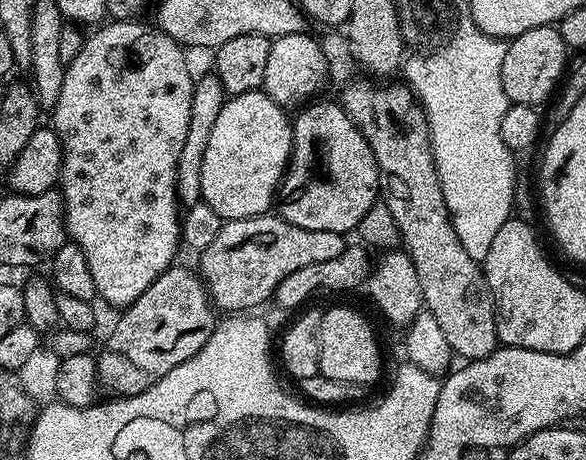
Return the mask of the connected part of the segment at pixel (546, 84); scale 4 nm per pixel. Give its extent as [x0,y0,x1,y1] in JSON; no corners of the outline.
[501,25,569,106]

